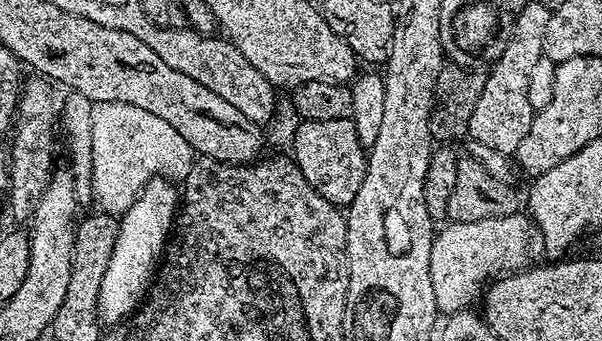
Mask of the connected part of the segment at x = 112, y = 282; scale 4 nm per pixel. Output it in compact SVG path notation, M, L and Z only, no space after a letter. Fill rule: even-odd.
M156 185L153 189L147 189L139 194L141 197L136 202L133 200L123 210L125 213L120 221L120 230L117 233L115 230L111 252L103 262L102 272L94 289L94 313L104 321L123 322L141 304L146 286L153 280L158 254L174 225L177 190L172 190L168 185Z

